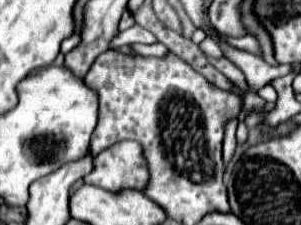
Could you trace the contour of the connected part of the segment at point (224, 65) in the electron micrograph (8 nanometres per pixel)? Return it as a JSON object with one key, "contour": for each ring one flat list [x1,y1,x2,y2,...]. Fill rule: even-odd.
{"contour":[[208,56,207,60,211,65,217,68,221,73,223,73,226,77,229,77,243,93,247,93,249,91,249,83,247,83,247,79,245,79,245,75,243,75,243,71,239,71,239,67,235,67,229,59,222,57,218,60,210,58]]}

